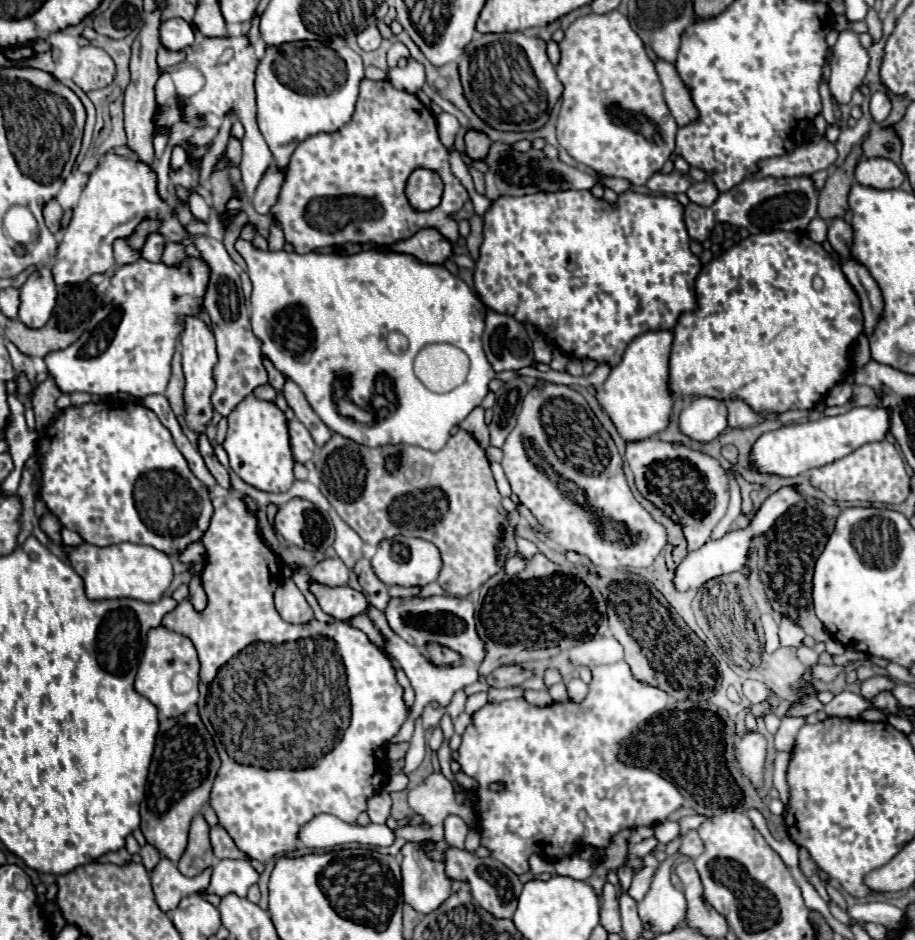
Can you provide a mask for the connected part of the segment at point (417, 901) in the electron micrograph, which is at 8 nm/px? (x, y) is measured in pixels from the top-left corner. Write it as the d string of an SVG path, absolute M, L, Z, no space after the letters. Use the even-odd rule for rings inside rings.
M406 842L400 850L402 856L402 894L404 900L420 914L432 912L438 908L452 890L452 878L446 876L446 866L442 860L434 860L428 856L424 848L430 848L432 842Z

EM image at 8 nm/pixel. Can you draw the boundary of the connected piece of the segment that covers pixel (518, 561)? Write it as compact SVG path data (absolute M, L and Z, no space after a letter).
M508 556L508 558L504 560L504 572L510 574L510 576L522 572L524 568L526 568L526 560L520 558L520 556Z

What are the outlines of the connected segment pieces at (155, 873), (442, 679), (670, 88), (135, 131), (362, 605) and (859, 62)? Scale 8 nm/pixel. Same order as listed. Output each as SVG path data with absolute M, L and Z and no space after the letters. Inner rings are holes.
M160 858L160 862L156 864L156 868L150 874L158 906L164 912L168 912L168 910L176 908L184 896L190 896L190 894L196 894L198 890L204 890L206 884L210 882L210 872L212 870L206 868L202 872L202 876L186 878L184 874L180 874L180 870L176 868L176 864L172 860Z
M371 604L367 610L367 615L376 623L379 631L386 637L386 652L392 654L400 662L402 670L406 672L406 676L412 682L412 688L416 692L416 704L412 708L412 716L414 718L420 714L420 710L422 710L424 704L438 702L440 706L446 706L456 690L466 688L468 684L472 684L472 682L478 680L478 666L474 666L474 664L464 664L464 666L438 666L438 664L434 664L430 660L428 654L422 654L420 648L416 648L416 646L404 642L400 636L396 636L389 627L385 615Z
M658 60L656 62L656 70L658 70L660 82L664 86L666 104L670 108L672 116L676 118L676 124L678 126L688 126L688 124L696 122L698 120L698 110L696 110L696 106L692 102L690 92L682 84L682 80L680 80L674 64L670 66L670 62Z
M158 10L152 12L150 16L146 16L144 20L146 24L142 26L138 38L132 44L132 60L130 60L130 72L132 72L132 80L126 88L126 98L124 98L124 126L126 126L126 134L128 134L128 148L134 152L134 158L152 166L154 160L154 150L152 150L152 132L154 132L154 84L158 80L160 68L156 64L156 52L160 46L160 36L158 36L158 28L160 28L160 18L158 18Z
M310 578L310 592L316 596L320 608L334 616L336 620L350 620L362 612L366 612L368 602L366 596L350 586L324 586Z
M840 32L838 42L832 48L832 74L830 92L832 98L842 106L852 98L854 88L858 88L868 72L868 52L862 48L856 32Z

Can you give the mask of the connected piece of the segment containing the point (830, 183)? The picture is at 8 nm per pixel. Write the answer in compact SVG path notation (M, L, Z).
M856 146L852 154L828 176L824 188L820 190L820 204L818 204L818 216L824 220L832 220L846 214L848 208L848 192L854 182L854 168L860 158L860 148Z

